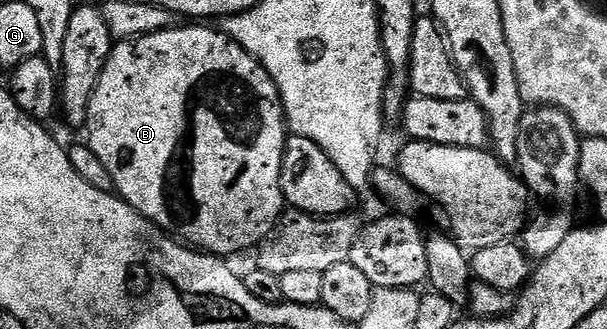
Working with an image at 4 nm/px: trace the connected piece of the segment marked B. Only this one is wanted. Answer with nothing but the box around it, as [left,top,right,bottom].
[84,25,288,257]

